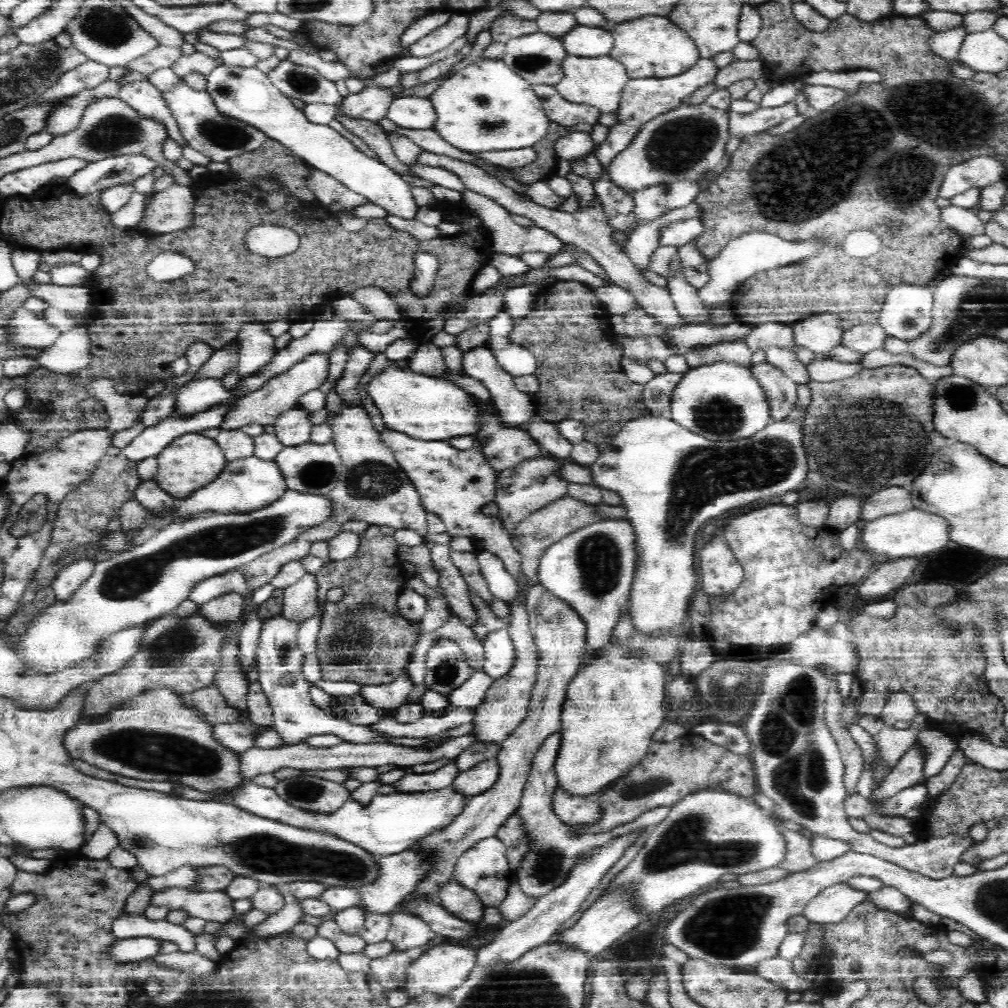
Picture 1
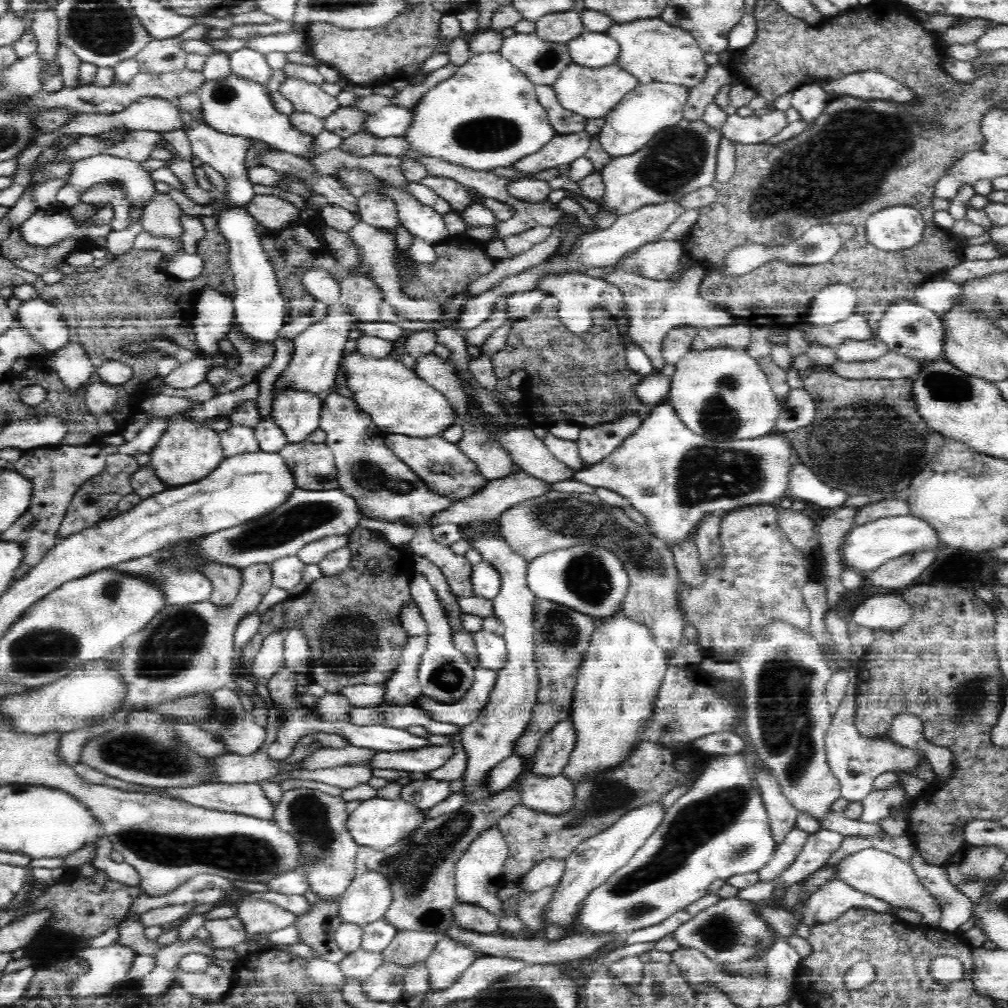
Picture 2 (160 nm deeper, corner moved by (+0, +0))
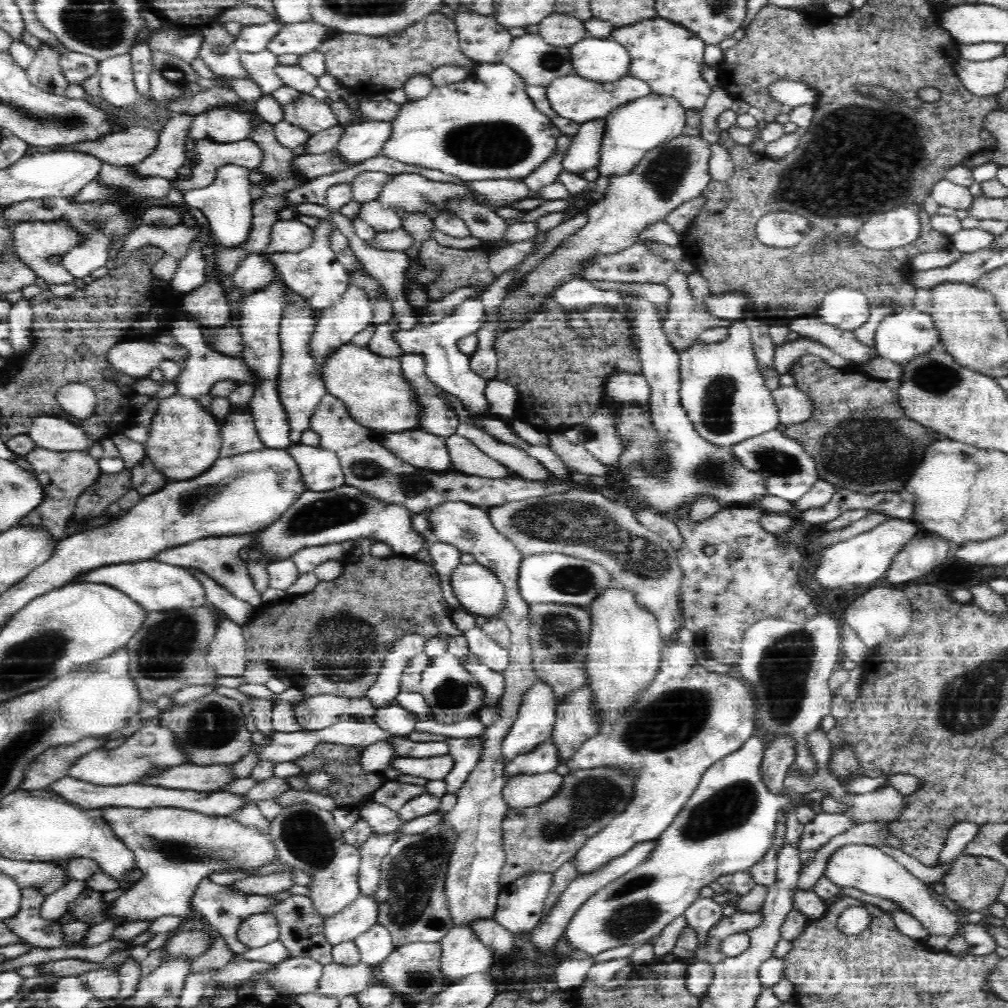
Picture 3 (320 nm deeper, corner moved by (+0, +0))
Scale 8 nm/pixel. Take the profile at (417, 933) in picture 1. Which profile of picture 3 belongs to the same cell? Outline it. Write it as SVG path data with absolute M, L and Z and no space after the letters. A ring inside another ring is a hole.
M409 941L407 944L398 945L393 949L393 952L381 963L379 966L379 978L382 982L392 986L397 994L403 995L410 1000L409 1006L413 1006L415 1003L422 1002L426 998L430 998L432 995L436 995L446 984L452 982L446 982L441 976L439 970L441 956L441 945L439 942L431 941Z

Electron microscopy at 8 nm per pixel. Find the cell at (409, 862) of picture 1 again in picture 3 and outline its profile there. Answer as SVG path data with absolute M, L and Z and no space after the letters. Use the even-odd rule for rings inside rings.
M358 890L356 898L349 906L327 918L326 937L328 943L334 946L344 940L356 939L360 934L371 930L379 924L380 902L374 892Z

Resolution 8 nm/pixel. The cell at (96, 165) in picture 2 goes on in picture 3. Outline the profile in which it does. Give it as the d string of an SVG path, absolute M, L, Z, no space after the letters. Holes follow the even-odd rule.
M103 173L88 178L82 188L72 192L72 196L66 196L66 201L76 204L104 203L118 207L126 221L127 228L123 231L124 241L128 240L143 223L144 211L154 207L166 207L179 209L180 204L173 202L166 196L151 196L135 192L123 184L108 184L102 178Z

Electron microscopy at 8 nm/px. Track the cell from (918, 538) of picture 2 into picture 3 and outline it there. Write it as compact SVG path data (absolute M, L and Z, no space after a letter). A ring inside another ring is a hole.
M889 517L866 532L857 533L848 540L829 545L813 576L822 587L827 589L846 588L850 584L870 584L878 578L883 578L896 554L912 539L922 534L926 533L916 521Z

